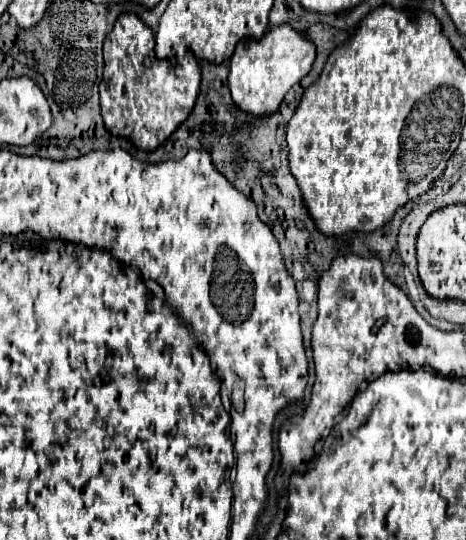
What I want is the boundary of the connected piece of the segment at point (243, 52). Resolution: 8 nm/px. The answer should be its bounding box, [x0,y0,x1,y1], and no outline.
[229,26,315,116]

